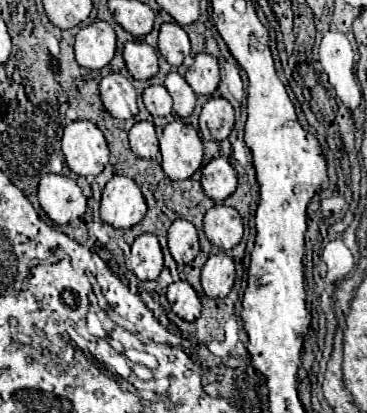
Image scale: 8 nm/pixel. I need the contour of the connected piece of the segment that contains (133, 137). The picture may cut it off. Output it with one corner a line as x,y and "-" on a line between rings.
139,121
129,131
131,151
141,159
155,159
159,153
159,143
155,135
155,127
147,121

